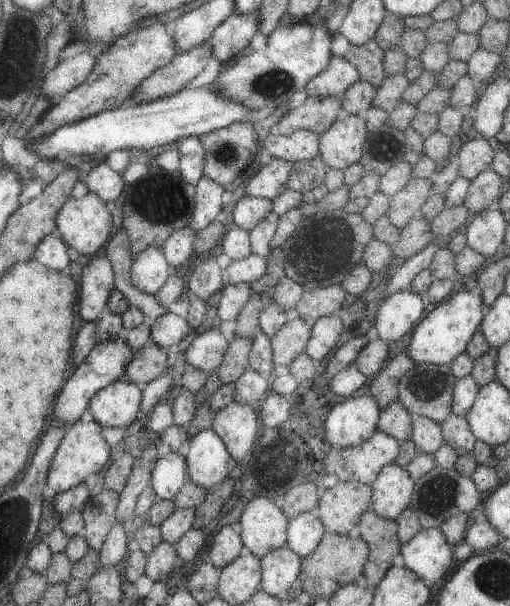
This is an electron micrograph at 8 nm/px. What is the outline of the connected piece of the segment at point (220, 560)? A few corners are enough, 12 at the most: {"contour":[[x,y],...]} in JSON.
{"contour":[[228,526],[212,536],[206,550],[221,569],[240,554],[240,535]]}

